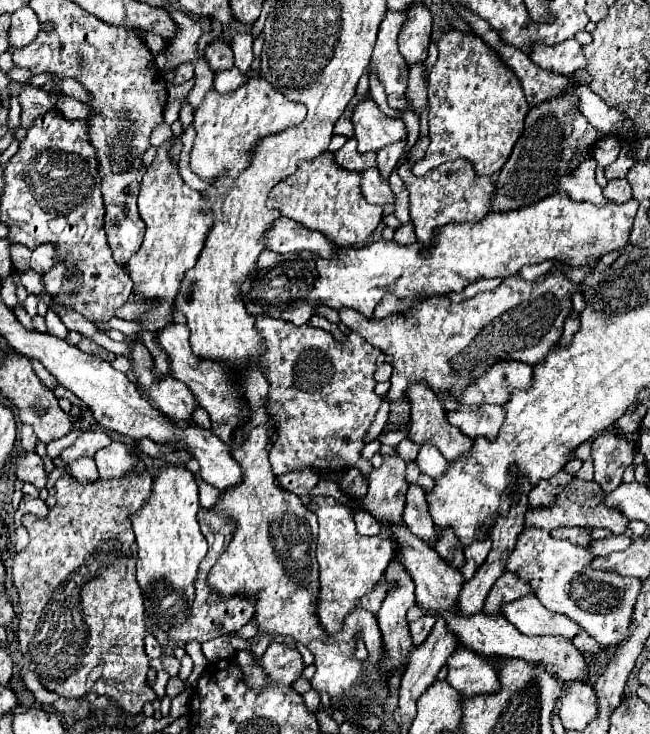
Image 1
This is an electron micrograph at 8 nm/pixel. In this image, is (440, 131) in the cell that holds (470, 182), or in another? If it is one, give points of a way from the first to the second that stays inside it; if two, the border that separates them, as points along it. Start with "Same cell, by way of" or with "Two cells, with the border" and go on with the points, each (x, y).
Two cells, with the border (415, 163), (412, 167), (412, 173), (415, 176), (424, 176), (429, 170), (438, 168), (444, 163), (463, 159), (472, 163), (479, 176), (494, 177)

